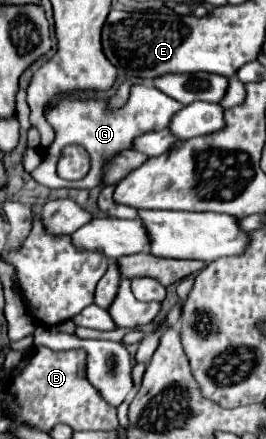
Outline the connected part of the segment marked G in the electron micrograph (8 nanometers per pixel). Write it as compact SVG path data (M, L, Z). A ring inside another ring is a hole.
M134 85L128 101L120 109L102 109L102 99L82 99L76 95L62 95L54 103L46 105L46 109L44 109L44 117L52 125L56 137L54 137L52 145L42 149L42 161L34 171L30 171L30 175L36 183L40 183L48 189L62 189L62 187L66 187L66 189L72 189L72 187L94 189L94 187L102 187L104 185L104 165L114 155L118 155L120 151L132 149L136 137L150 133L150 131L164 129L180 109L182 109L182 105L178 101L164 95L162 91L158 91L152 85ZM70 143L82 143L86 147L86 151L90 153L90 159L92 159L90 173L80 181L64 181L56 175L58 155L60 155L62 147L70 145Z

